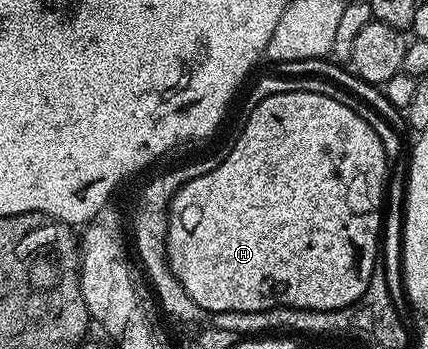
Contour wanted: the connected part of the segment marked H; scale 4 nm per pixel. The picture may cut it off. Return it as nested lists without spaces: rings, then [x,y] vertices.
[[[313,89],[281,91],[272,97],[264,97],[264,101],[253,104],[249,109],[250,116],[247,117],[234,148],[222,155],[220,165],[183,184],[170,203],[166,251],[171,271],[183,286],[191,304],[195,308],[203,307],[209,313],[255,311],[273,307],[313,311],[344,309],[356,302],[364,289],[368,289],[368,281],[376,270],[377,263],[374,262],[378,259],[378,235],[380,239],[384,231],[384,196],[388,191],[388,160],[384,145],[380,145],[376,133],[370,128],[368,121],[360,117],[360,113],[352,113],[352,109],[340,105],[340,101],[332,101],[332,97],[324,97]]]

